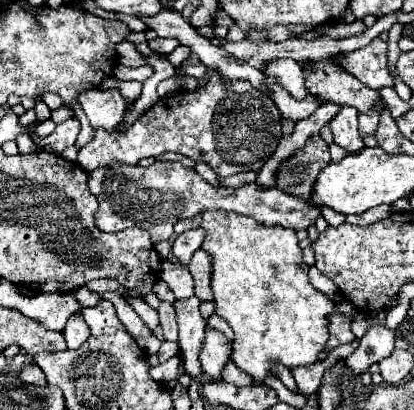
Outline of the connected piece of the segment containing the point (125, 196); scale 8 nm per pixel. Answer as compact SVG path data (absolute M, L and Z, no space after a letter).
M155 161L151 167L139 165L107 165L89 173L89 189L99 201L95 213L97 229L105 233L117 233L129 227L141 227L151 233L151 241L163 241L173 235L173 227L181 219L191 219L203 209L225 209L241 215L251 215L265 225L281 225L293 231L307 229L321 215L313 205L305 205L303 199L291 197L279 189L261 189L261 185L249 183L239 189L213 187L195 169L181 163Z

